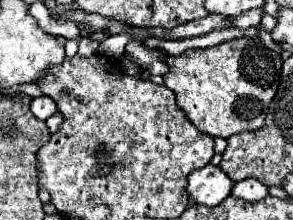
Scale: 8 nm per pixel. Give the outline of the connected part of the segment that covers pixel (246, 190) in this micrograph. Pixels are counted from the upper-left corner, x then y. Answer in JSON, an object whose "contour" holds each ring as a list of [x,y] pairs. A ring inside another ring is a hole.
{"contour":[[[243,179],[243,181],[235,183],[231,195],[237,199],[243,199],[243,201],[249,201],[249,203],[259,203],[267,197],[267,187],[263,183],[259,183],[257,179]]]}

